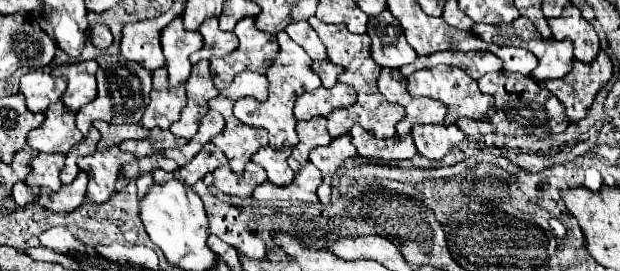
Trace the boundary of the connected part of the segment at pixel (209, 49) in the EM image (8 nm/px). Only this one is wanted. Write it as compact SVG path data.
M218 18L206 20L206 24L202 24L200 28L200 34L204 38L204 46L190 58L192 64L210 56L228 56L238 46L238 38L234 36L234 32L222 32L218 28Z

